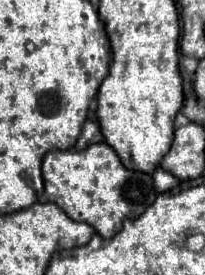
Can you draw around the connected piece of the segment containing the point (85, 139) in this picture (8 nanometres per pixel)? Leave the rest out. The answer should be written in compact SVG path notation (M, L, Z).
M86 121L84 123L84 129L82 129L82 135L78 137L78 143L76 143L76 149L84 149L92 143L102 143L104 137L102 137L102 131L98 127L98 123L94 121Z

